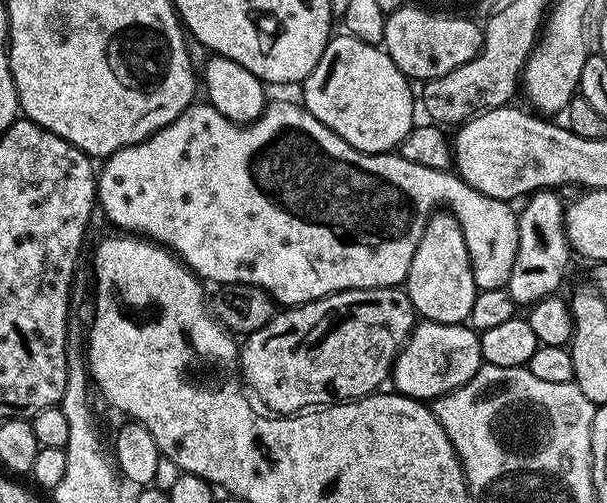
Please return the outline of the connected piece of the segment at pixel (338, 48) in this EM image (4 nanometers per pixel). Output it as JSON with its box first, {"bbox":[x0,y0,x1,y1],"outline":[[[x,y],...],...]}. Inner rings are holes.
{"bbox":[302,35,417,153],"outline":[[[350,35],[342,36],[328,40],[323,60],[302,82],[302,104],[325,127],[362,153],[398,150],[417,121],[417,97],[411,94],[412,82],[393,63],[386,49]]]}

